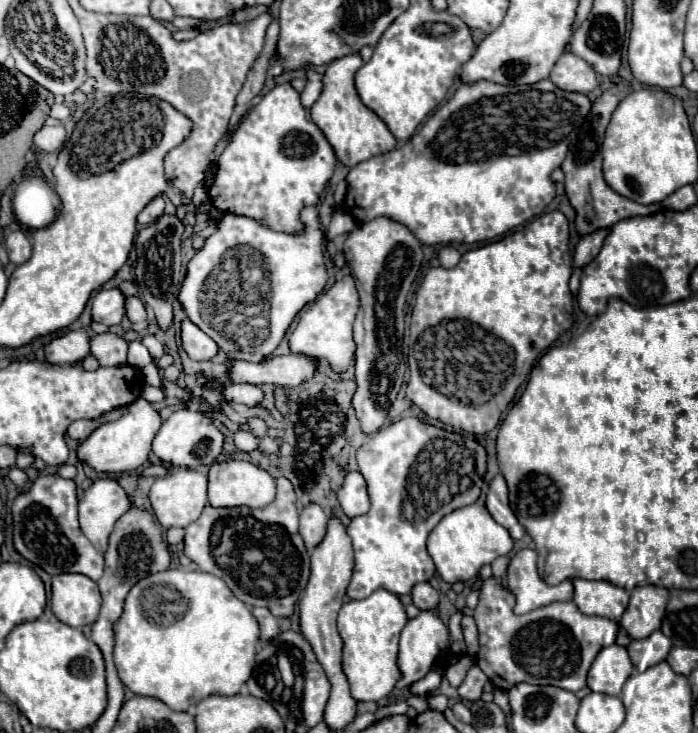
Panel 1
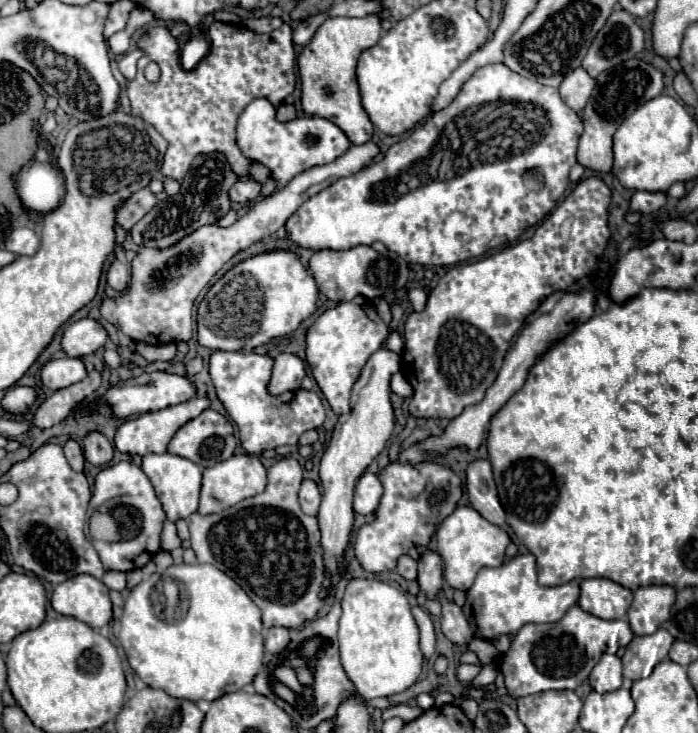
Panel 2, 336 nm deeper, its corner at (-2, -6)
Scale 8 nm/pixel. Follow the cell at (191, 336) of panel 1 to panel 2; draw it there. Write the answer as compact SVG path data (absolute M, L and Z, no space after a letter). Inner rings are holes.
M213 351L209 357L209 375L217 389L217 397L229 417L237 423L241 445L251 455L259 455L261 451L275 449L279 445L295 445L301 433L317 429L325 421L325 407L313 391L299 389L283 393L281 397L271 397L267 393L271 367L273 359L257 353Z

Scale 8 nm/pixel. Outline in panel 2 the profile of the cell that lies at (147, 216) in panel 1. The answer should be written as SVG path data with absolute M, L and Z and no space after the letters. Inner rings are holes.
M141 189L133 193L117 211L117 223L123 229L131 229L139 219L143 219L157 205L157 195L151 189Z

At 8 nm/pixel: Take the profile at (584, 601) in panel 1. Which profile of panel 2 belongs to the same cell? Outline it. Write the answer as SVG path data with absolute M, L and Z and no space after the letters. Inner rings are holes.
M583 579L579 607L599 619L625 619L633 593L611 579Z

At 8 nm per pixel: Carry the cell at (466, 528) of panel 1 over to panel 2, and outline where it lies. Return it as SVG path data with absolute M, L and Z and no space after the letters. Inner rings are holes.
M457 507L437 529L437 551L443 559L443 577L453 589L467 591L479 569L483 567L499 567L505 561L505 549L511 543L509 535L497 527L491 525L487 519L483 519L475 509L471 507Z

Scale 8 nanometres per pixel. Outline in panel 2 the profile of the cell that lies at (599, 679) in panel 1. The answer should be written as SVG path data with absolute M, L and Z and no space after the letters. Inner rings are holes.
M603 655L601 661L593 667L589 675L589 685L597 693L617 691L623 685L623 673L621 673L621 659L617 655Z

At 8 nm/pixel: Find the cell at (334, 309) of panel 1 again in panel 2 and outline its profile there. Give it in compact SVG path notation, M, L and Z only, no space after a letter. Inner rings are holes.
M355 297L351 301L337 303L335 307L321 313L307 329L305 353L309 371L337 415L343 415L347 413L347 409L351 409L349 407L351 389L359 379L363 365L383 345L387 335L389 335L387 323L377 315L371 301L367 301L365 297Z

